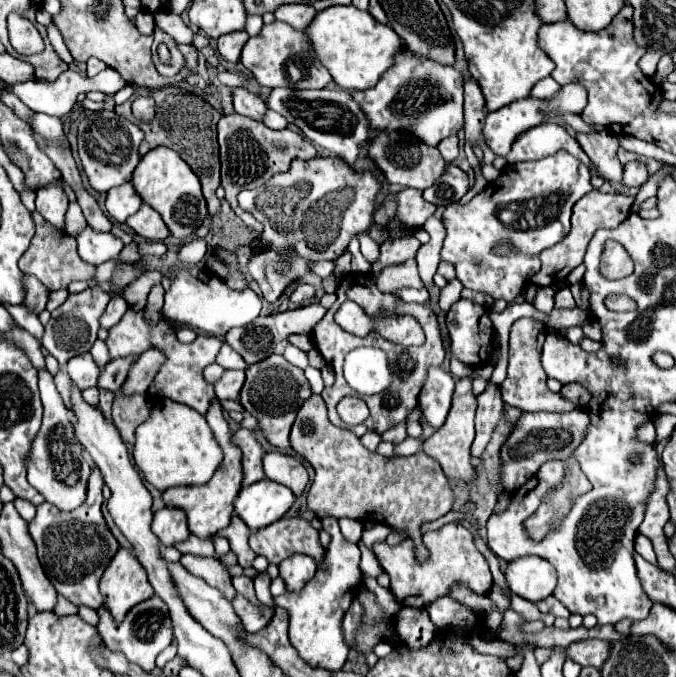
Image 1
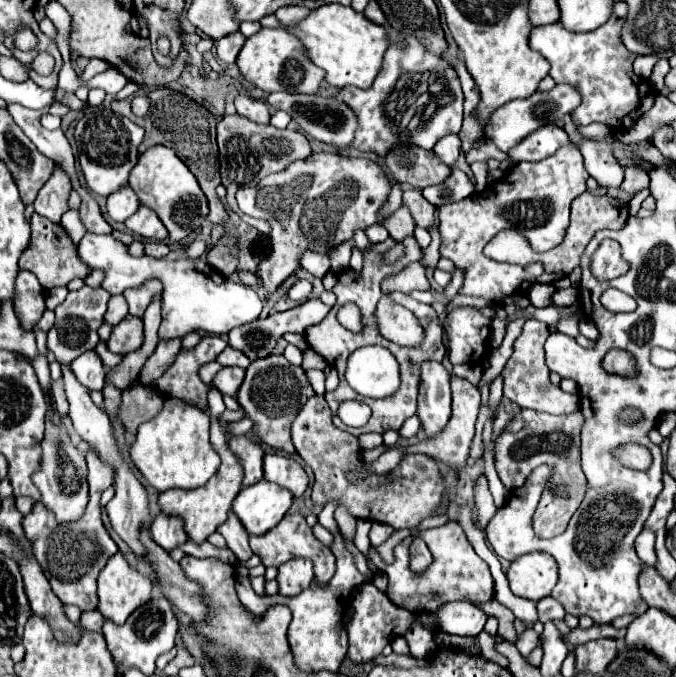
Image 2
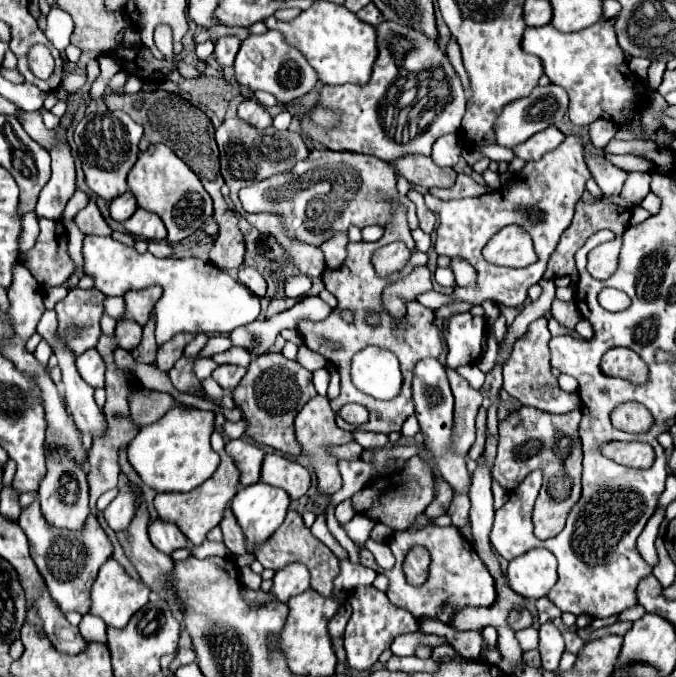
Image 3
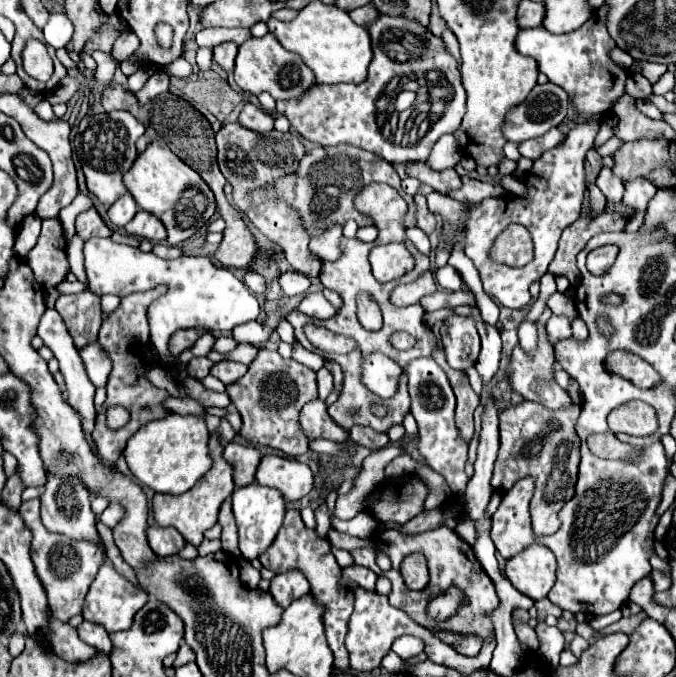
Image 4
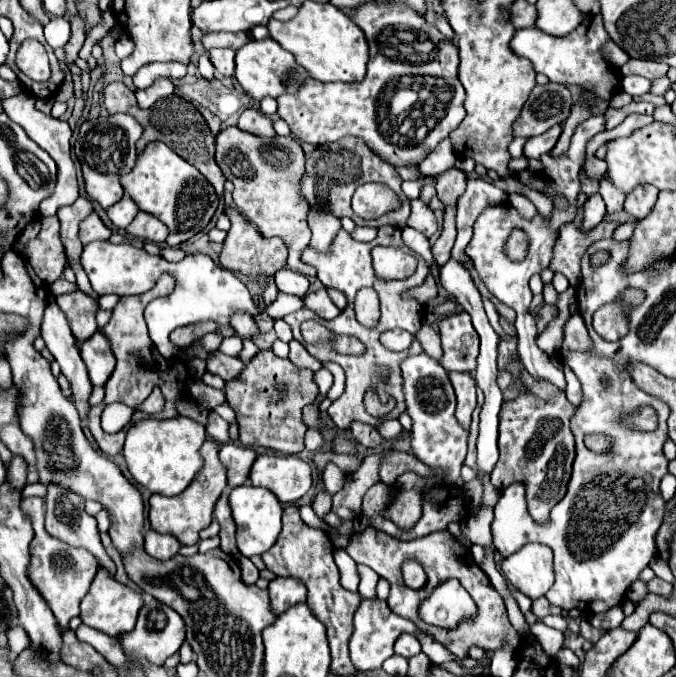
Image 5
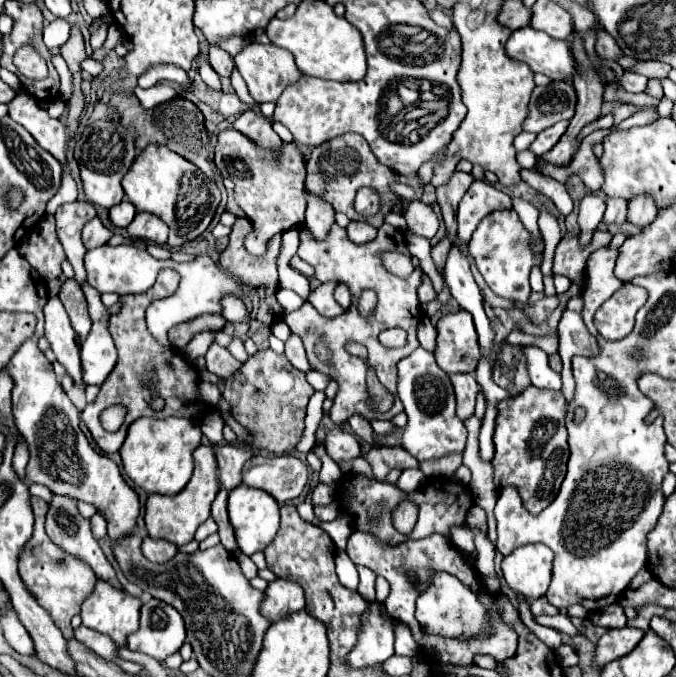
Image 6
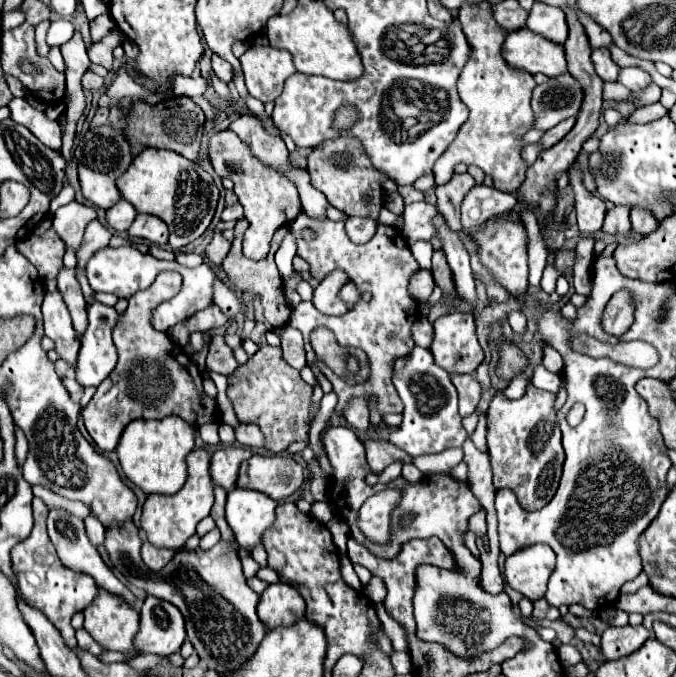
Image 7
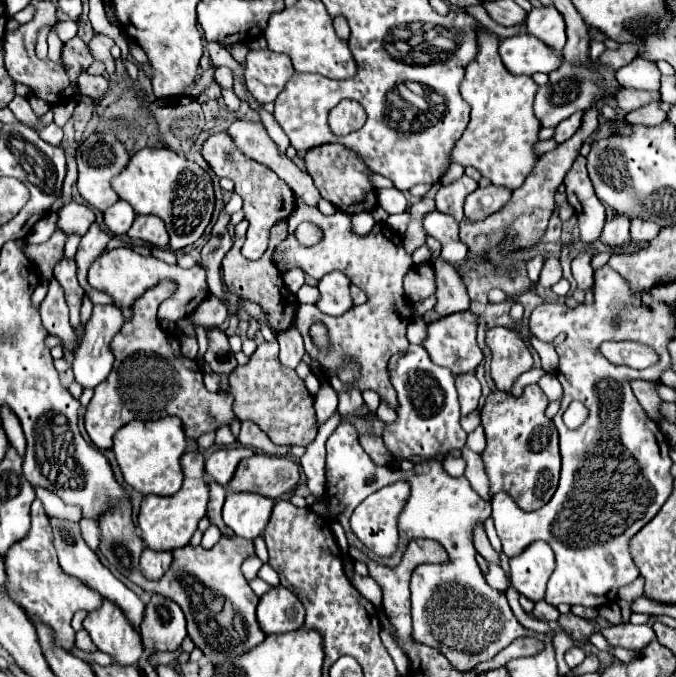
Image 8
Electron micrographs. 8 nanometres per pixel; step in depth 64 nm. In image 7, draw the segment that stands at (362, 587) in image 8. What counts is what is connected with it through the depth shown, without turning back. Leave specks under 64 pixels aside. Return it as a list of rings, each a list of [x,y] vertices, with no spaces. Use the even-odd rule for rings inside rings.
[[[374,576],[374,578],[370,580],[370,584],[368,584],[368,588],[366,588],[366,596],[368,596],[374,604],[380,604],[380,602],[386,598],[386,586],[384,586],[384,582],[382,582],[378,576]]]

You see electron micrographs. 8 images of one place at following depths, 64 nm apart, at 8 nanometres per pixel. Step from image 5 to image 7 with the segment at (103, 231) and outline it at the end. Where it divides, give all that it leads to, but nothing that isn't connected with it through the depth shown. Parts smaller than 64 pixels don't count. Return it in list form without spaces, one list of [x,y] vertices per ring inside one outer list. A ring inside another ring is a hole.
[[[92,220],[92,222],[86,226],[82,246],[80,246],[78,254],[76,254],[76,258],[78,258],[78,266],[84,268],[86,262],[88,262],[88,258],[90,258],[96,250],[106,248],[108,242],[110,242],[110,236],[112,236],[112,234],[110,234],[108,228],[104,228],[98,220]]]

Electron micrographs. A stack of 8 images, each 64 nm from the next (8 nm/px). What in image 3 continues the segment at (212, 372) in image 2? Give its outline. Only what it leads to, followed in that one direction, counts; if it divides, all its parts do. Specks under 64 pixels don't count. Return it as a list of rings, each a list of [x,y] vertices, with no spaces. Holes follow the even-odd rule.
[[[198,358],[194,362],[194,372],[196,372],[198,380],[206,380],[216,368],[218,368],[218,364],[214,360],[210,360],[210,358]]]

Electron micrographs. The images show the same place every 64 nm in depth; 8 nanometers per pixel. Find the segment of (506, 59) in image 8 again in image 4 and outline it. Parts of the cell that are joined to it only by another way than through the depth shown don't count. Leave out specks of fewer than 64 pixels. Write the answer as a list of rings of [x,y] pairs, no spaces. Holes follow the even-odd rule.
[[[604,3],[582,28],[568,34],[552,34],[544,26],[538,26],[520,30],[516,38],[518,52],[532,56],[538,62],[540,72],[544,72],[552,84],[558,84],[568,92],[578,120],[590,120],[612,112],[614,104],[626,94],[626,80],[630,72],[616,66],[610,58],[610,50],[616,48],[616,42],[606,27],[608,9]]]

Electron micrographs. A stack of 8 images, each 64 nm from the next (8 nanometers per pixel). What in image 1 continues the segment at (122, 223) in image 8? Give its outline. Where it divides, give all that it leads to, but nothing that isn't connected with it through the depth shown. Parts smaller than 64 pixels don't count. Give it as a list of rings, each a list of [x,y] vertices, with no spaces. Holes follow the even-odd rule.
[[[132,182],[116,186],[106,194],[106,210],[116,222],[126,222],[126,218],[136,214],[140,206],[142,206],[142,200],[134,190]]]

